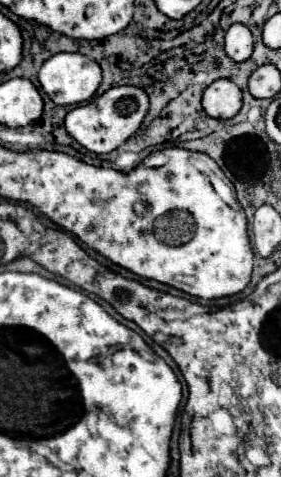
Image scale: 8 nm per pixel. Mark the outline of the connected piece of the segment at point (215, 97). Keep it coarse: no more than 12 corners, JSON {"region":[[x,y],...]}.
{"region":[[229,79],[203,91],[213,119],[231,119],[241,109],[241,91]]}

